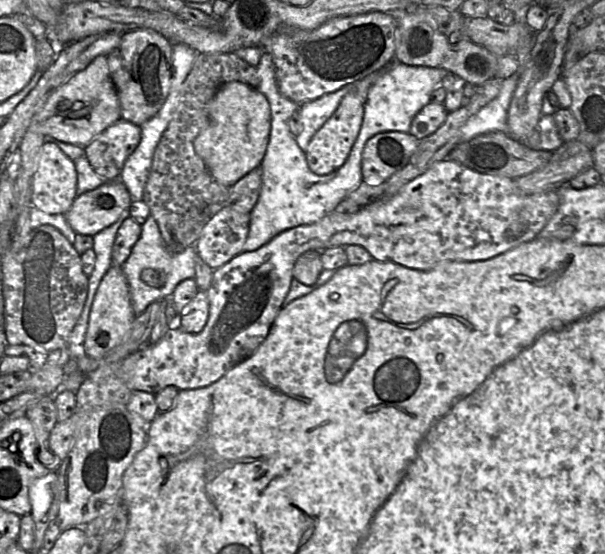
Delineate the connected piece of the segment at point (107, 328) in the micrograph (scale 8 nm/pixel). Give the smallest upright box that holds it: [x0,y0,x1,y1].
[84,265,135,359]

